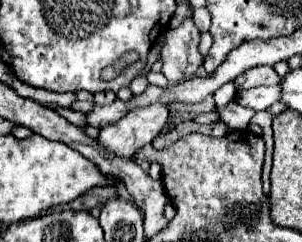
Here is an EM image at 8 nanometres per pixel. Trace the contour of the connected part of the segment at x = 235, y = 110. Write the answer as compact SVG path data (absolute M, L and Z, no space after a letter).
M231 101L227 107L219 109L219 115L221 115L223 123L227 123L227 127L231 131L246 131L250 119L255 115L255 111L251 108L237 105L235 101Z

